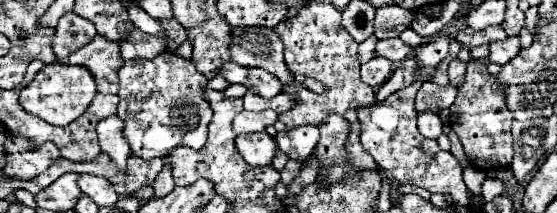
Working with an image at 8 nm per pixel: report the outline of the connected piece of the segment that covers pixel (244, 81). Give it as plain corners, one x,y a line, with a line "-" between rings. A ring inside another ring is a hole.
228,61
228,65
222,65
218,75
224,77
228,83
244,85
248,91
258,93
264,99
278,95
282,89
280,79
272,77
268,71
256,69
256,67
242,67
242,65
236,65
232,61

